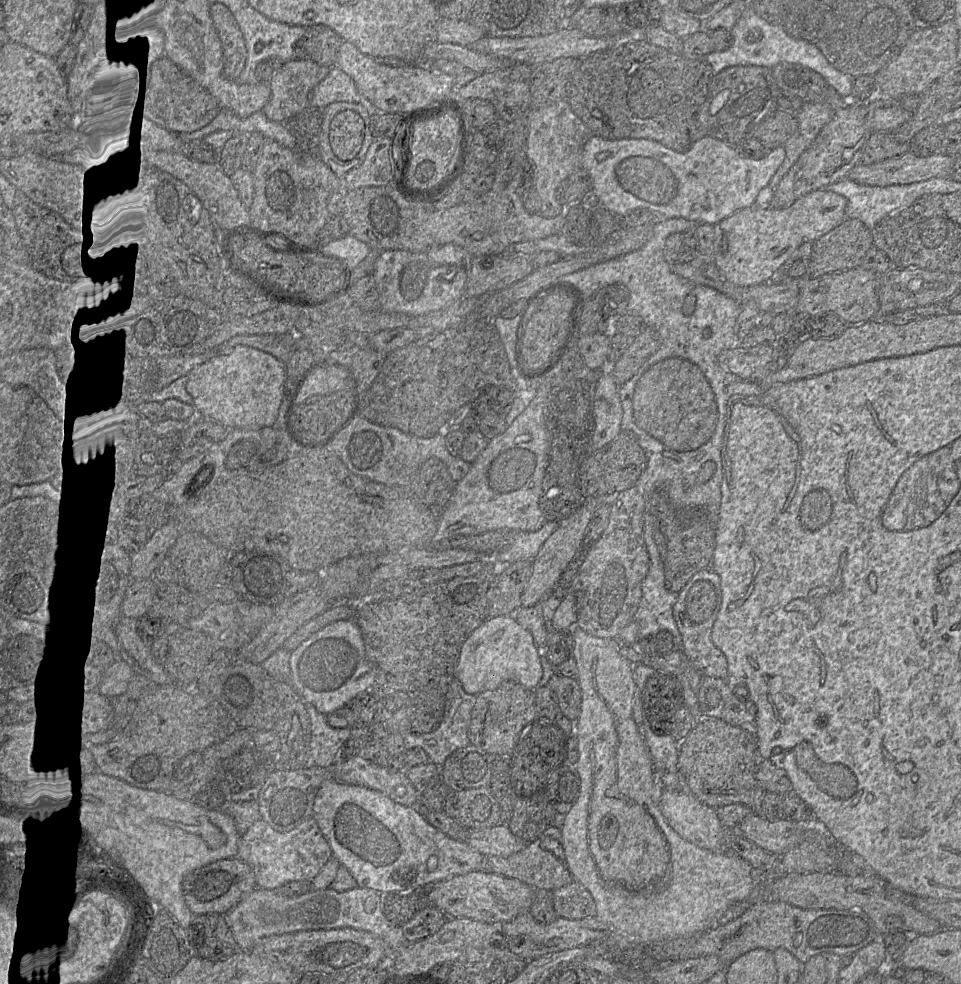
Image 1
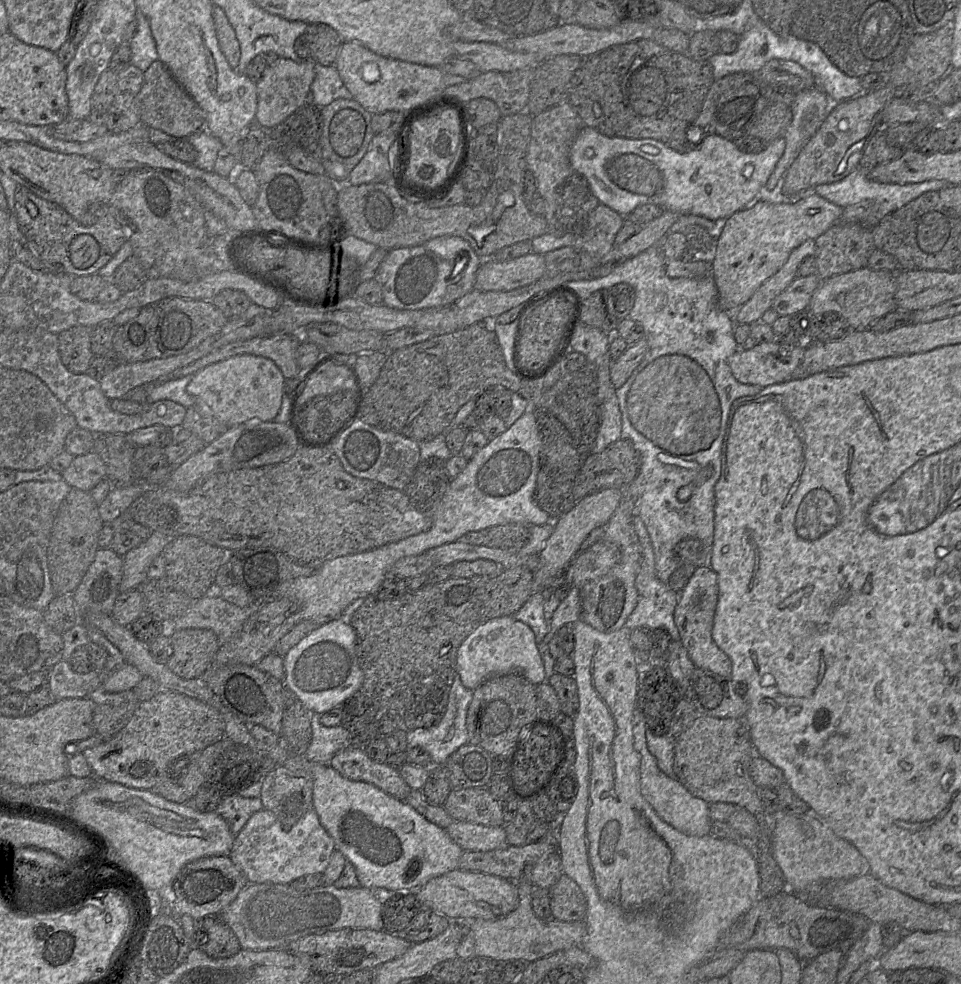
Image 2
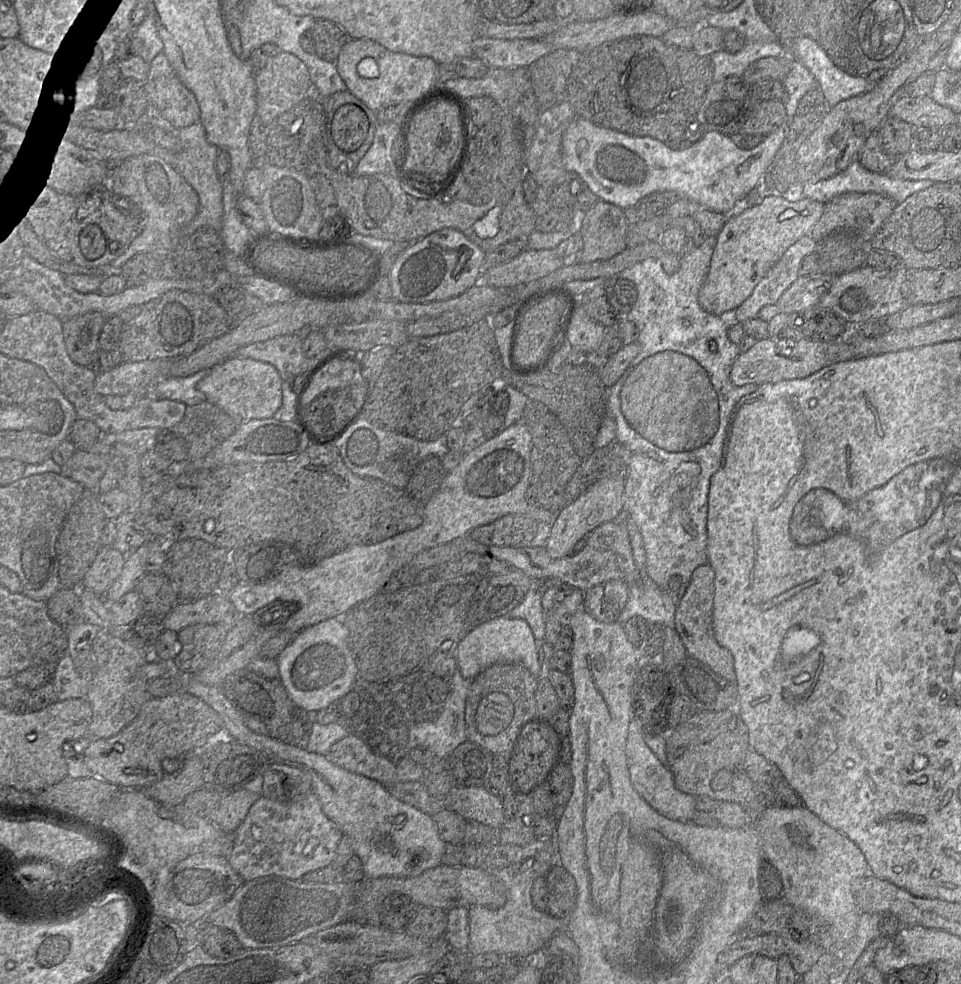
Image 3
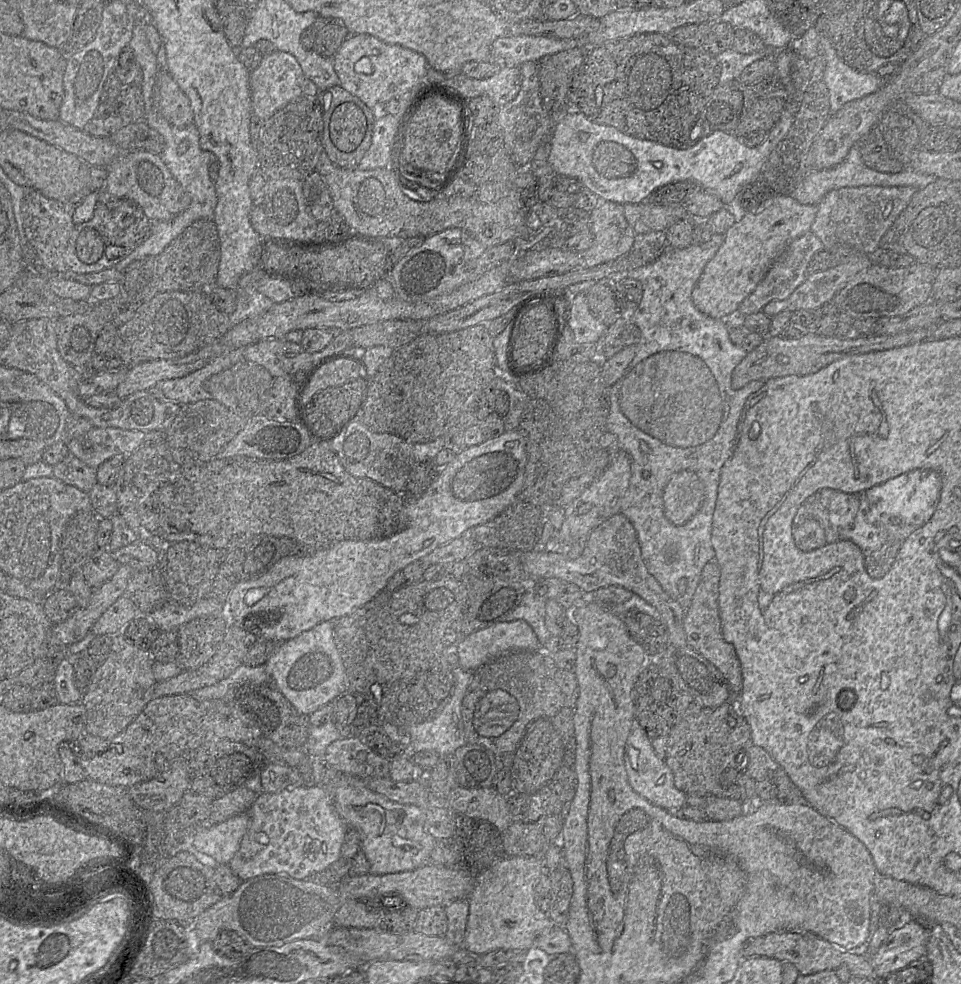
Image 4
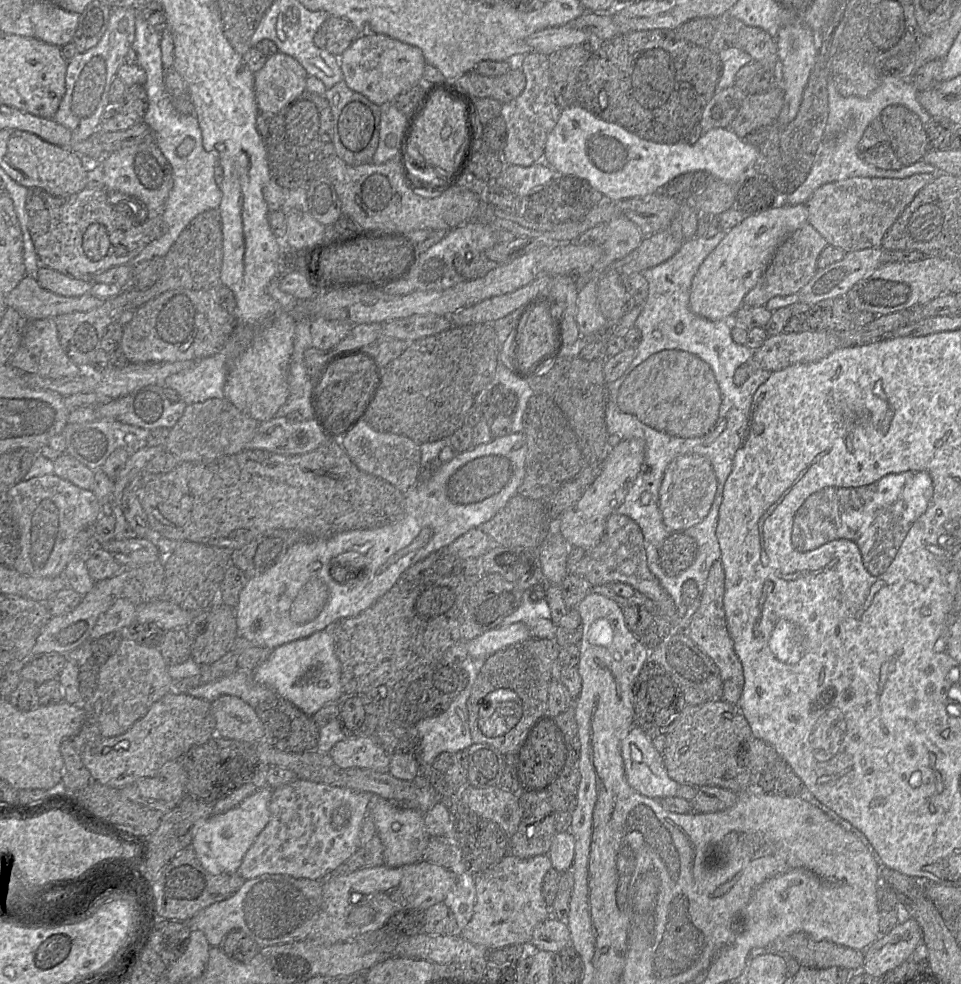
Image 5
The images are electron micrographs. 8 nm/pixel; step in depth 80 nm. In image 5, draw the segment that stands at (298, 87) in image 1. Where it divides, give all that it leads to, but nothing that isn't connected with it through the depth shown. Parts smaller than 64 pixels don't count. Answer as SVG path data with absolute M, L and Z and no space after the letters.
M275 53L267 56L264 66L253 73L254 92L259 112L276 114L306 90L307 72L292 56Z

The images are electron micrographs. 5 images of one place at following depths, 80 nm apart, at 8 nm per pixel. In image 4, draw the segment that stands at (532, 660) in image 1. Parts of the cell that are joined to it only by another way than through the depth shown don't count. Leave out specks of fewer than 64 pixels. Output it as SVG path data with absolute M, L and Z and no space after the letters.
M524 620L499 622L466 635L458 644L459 666L476 671L493 658L510 651L540 650L539 640Z

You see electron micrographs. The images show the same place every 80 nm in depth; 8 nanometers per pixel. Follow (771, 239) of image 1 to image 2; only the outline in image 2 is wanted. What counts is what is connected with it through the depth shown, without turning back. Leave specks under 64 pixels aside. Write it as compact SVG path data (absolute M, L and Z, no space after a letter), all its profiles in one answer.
M815 192L797 203L758 202L734 213L718 228L712 275L723 311L738 309L787 261L791 252L808 239L817 239L841 220L843 208Z

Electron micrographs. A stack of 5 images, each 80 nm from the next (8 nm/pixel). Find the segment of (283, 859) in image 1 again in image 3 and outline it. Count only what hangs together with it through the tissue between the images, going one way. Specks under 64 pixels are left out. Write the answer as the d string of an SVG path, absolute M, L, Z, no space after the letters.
M307 793L291 802L278 802L261 796L249 809L245 819L233 833L228 861L244 881L264 876L300 880L305 874L334 863L342 832L323 812L315 794Z

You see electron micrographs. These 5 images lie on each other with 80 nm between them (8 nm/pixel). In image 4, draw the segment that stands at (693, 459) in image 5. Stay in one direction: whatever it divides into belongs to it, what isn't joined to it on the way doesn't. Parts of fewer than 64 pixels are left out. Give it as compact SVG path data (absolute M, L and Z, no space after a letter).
M694 472L676 473L663 492L666 518L676 526L684 525L699 511L704 497L704 485Z

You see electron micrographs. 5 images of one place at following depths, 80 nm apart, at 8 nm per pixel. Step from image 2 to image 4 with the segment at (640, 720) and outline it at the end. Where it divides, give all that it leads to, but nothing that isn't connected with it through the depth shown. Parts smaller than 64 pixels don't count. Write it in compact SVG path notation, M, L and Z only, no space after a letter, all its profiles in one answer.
M634 725L625 745L625 768L629 783L650 803L673 813L687 805L686 794L675 786L671 769L656 755L651 740L640 725Z

